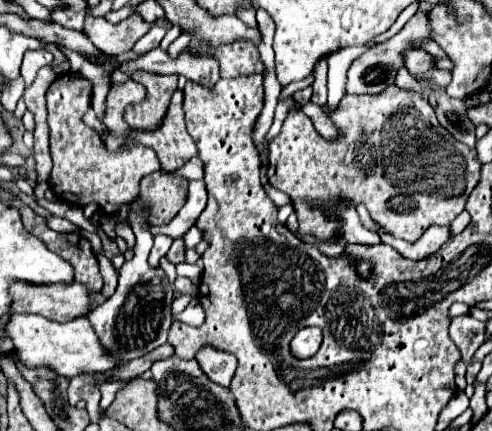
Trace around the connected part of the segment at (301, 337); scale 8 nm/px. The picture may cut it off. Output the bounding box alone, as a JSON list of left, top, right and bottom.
[290,327,322,359]

